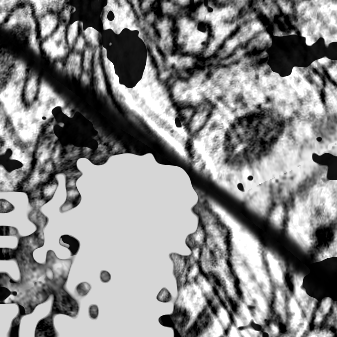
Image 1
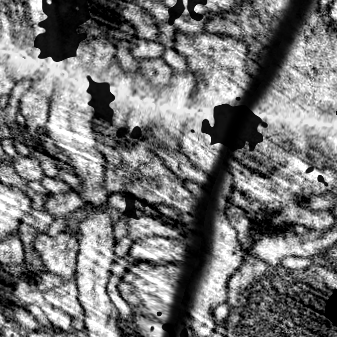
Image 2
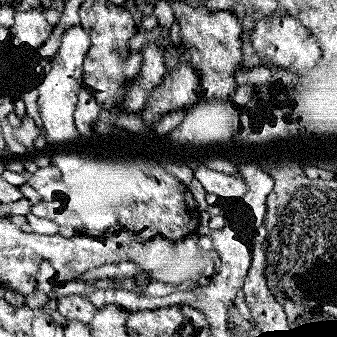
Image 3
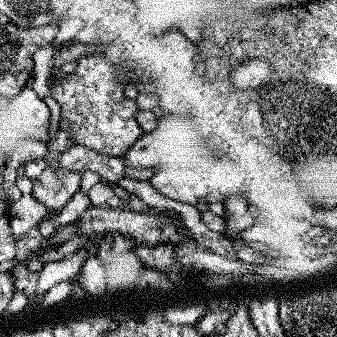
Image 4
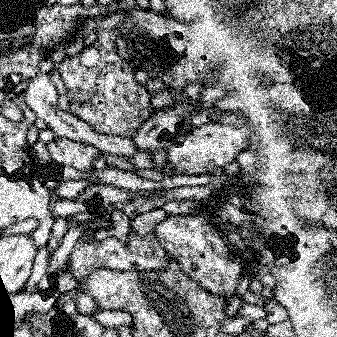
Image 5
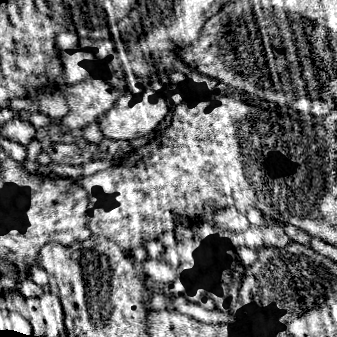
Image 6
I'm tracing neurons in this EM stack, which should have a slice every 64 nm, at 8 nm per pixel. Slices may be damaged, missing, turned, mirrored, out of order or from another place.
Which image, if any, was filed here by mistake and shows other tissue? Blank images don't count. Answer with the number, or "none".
1

